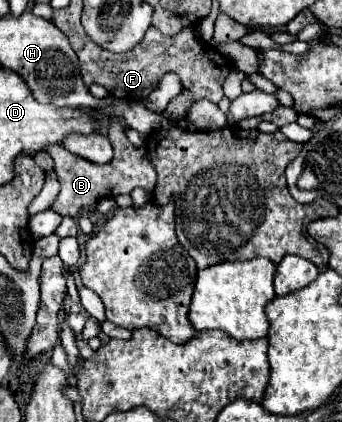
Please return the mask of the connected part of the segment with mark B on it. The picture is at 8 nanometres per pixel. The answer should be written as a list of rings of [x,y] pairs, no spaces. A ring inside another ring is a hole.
[[[119,120],[109,122],[107,136],[109,136],[109,142],[113,144],[113,152],[115,152],[113,160],[107,164],[93,164],[85,158],[71,154],[69,150],[65,150],[57,144],[45,148],[45,152],[55,160],[55,172],[57,172],[59,184],[61,184],[61,192],[59,192],[57,200],[53,202],[53,210],[57,210],[61,216],[69,214],[71,218],[77,218],[81,208],[89,208],[89,206],[97,204],[101,198],[115,198],[119,194],[129,194],[137,186],[141,186],[145,190],[155,188],[157,172],[149,160],[147,148],[133,146]]]

